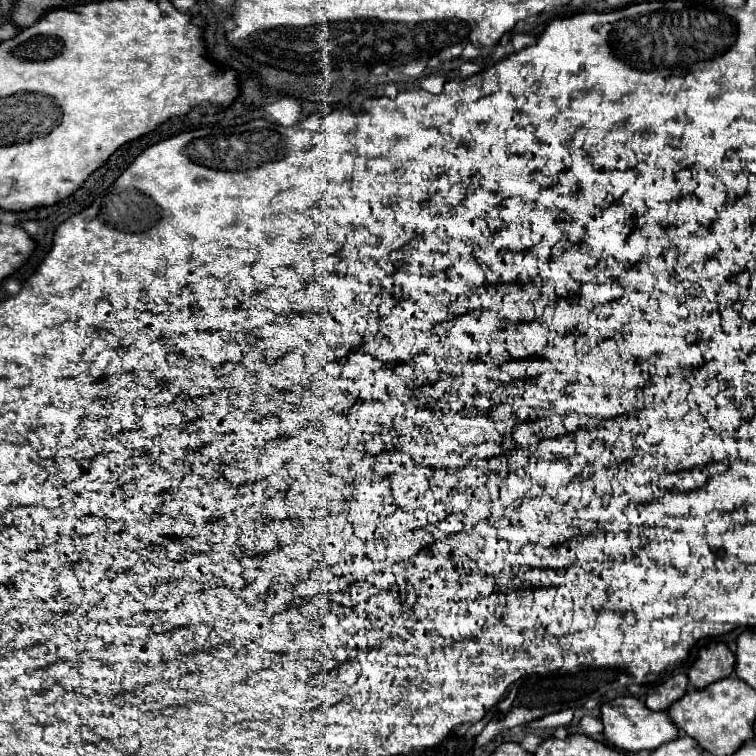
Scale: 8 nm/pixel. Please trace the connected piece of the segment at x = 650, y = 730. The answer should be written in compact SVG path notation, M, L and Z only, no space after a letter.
M621 696L621 698L615 698L613 702L607 702L601 708L601 722L605 726L603 730L605 738L615 748L625 750L625 752L641 752L641 750L653 752L661 744L671 742L679 736L679 728L669 720L665 712L653 712L641 700L633 696Z

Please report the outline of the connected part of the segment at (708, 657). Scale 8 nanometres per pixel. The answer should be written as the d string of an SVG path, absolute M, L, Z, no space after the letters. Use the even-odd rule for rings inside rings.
M711 642L699 650L699 658L689 670L689 682L697 690L731 676L735 670L735 654L723 642Z

